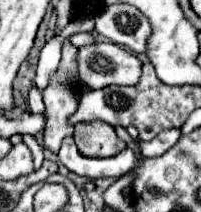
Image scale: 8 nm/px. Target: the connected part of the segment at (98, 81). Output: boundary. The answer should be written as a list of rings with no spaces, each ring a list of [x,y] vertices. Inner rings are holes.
[[[109,41],[81,47],[77,63],[81,79],[85,79],[91,89],[103,89],[107,85],[135,85],[141,77],[141,59]]]

